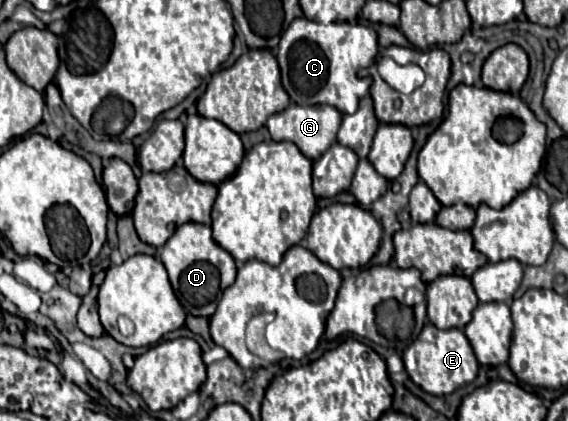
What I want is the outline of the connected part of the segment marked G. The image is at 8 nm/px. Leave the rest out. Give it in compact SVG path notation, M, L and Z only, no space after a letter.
M291 103L281 113L275 113L267 119L267 129L273 141L293 141L307 159L317 159L329 145L337 139L337 129L341 125L341 113L331 105L297 105Z

